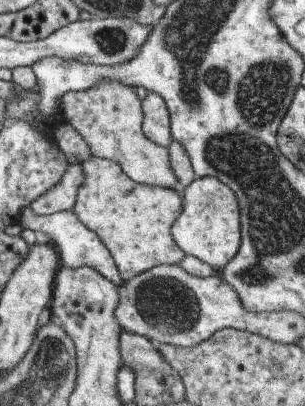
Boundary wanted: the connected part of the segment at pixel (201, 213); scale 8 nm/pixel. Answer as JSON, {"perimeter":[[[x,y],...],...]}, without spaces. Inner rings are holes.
{"perimeter":[[[214,177],[194,179],[182,193],[186,210],[182,210],[178,226],[174,226],[173,241],[182,246],[184,254],[205,262],[217,272],[234,258],[240,244],[238,201],[228,186]]]}

